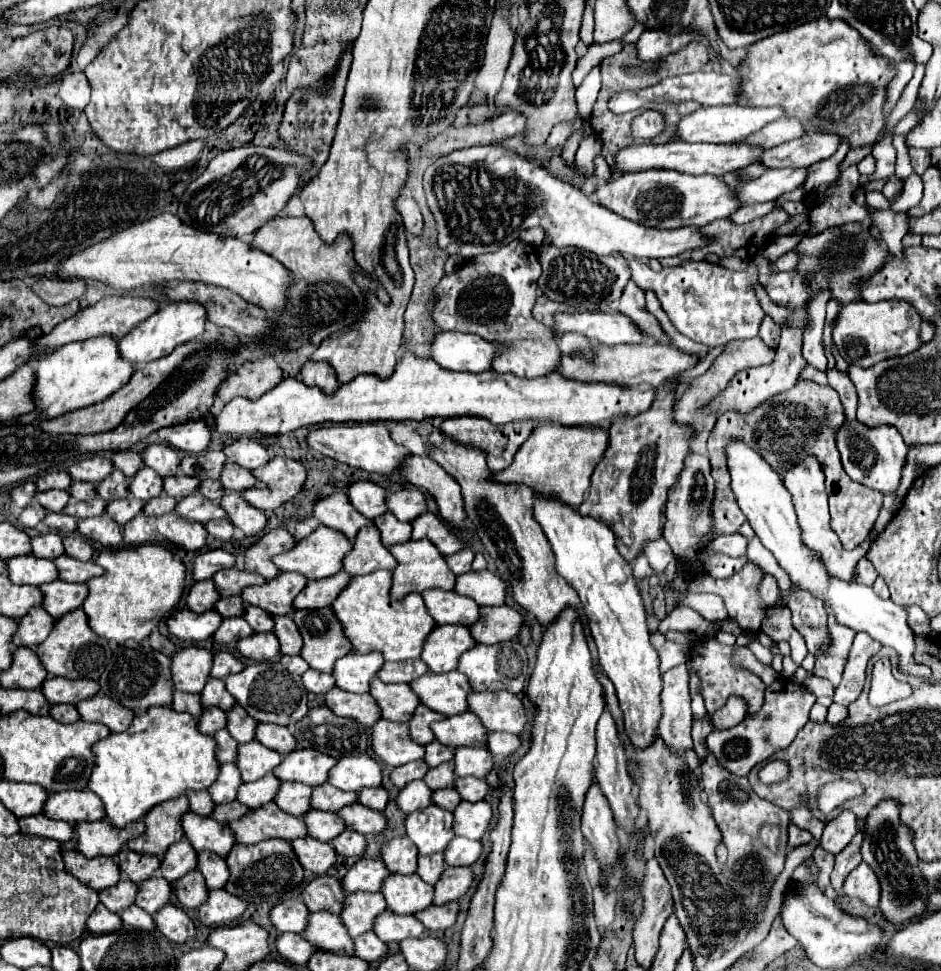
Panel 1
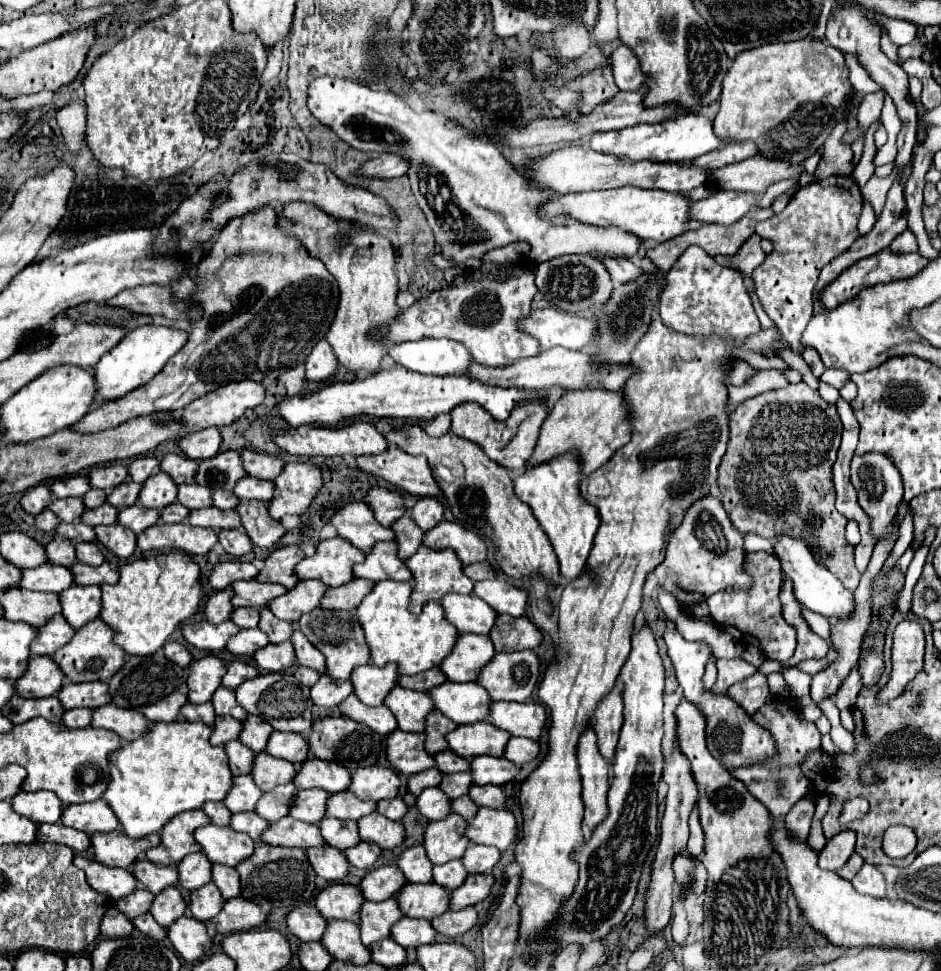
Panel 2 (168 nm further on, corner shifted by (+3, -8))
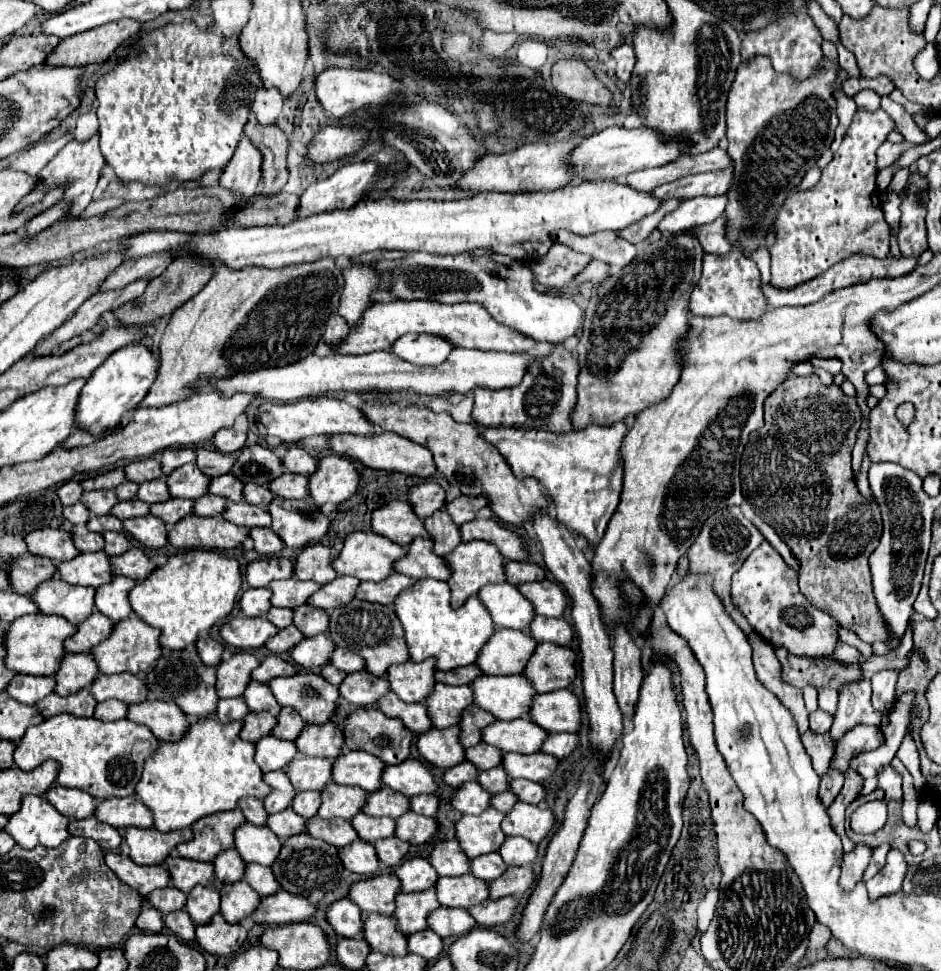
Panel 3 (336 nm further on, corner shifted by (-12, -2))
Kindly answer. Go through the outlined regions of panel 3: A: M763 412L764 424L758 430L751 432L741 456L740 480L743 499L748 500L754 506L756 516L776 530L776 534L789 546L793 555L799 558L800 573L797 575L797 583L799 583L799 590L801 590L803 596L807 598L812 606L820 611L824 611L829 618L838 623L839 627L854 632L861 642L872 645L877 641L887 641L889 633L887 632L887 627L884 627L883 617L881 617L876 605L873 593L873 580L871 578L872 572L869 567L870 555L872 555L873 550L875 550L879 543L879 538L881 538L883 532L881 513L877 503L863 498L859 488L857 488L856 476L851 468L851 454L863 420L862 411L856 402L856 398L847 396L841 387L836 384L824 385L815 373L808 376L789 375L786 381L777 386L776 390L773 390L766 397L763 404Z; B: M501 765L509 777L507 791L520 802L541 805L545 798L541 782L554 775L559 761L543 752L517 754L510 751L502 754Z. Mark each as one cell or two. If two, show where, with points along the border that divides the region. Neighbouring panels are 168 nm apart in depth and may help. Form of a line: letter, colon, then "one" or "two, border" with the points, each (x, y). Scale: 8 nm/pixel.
A: one
B: two, border (509, 779), (524, 777), (540, 783)

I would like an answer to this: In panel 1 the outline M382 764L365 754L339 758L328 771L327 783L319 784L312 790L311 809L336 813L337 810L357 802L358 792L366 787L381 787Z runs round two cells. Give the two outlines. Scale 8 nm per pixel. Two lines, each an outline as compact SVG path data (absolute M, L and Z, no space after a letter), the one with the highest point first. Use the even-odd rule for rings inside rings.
M365 754L339 758L328 771L327 783L340 791L359 792L366 787L381 787L382 764Z
M322 783L312 790L311 809L336 813L340 808L357 802L357 798L357 792L340 791L331 784Z

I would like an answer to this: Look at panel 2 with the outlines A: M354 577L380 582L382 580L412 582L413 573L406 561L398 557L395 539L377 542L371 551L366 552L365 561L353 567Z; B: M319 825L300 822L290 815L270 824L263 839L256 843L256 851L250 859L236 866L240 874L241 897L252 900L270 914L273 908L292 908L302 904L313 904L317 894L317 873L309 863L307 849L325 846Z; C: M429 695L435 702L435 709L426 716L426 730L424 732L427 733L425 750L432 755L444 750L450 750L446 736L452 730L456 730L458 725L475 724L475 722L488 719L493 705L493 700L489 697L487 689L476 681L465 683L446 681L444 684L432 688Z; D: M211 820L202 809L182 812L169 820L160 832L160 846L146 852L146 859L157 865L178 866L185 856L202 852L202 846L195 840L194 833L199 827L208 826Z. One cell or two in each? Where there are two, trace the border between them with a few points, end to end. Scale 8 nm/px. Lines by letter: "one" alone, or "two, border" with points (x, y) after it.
A: one
B: two, border (261, 841), (272, 845), (300, 847), (305, 851)
C: two, border (435, 709), (438, 709), (457, 725)
D: one

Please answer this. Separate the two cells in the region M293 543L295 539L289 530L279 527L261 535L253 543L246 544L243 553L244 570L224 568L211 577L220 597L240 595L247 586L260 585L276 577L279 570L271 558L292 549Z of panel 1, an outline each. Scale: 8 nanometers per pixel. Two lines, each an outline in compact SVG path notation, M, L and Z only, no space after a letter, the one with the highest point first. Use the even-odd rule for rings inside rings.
M279 527L270 530L268 534L261 535L261 538L248 543L244 551L244 570L256 572L265 580L270 580L279 574L278 568L271 561L276 554L292 549L295 539L285 528Z
M234 567L215 572L211 580L220 597L240 595L241 590L247 586L260 585L267 581L256 572L238 570L238 568Z

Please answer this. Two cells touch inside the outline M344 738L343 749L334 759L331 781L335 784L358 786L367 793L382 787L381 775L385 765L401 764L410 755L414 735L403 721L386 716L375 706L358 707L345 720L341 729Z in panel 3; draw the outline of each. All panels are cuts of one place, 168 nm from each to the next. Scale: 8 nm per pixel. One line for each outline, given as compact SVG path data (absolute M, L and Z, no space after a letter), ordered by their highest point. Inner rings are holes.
M375 706L358 707L345 720L341 729L344 738L343 753L362 751L382 759L385 765L401 764L410 755L414 735L404 726L403 721L386 716Z
M362 751L341 752L334 759L331 781L335 784L358 786L367 793L382 787L381 775L385 763L381 758Z

